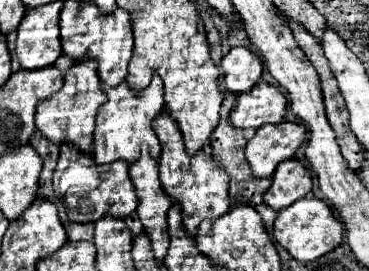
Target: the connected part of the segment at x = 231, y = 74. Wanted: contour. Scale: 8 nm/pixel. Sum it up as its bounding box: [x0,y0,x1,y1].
[221,47,263,93]

